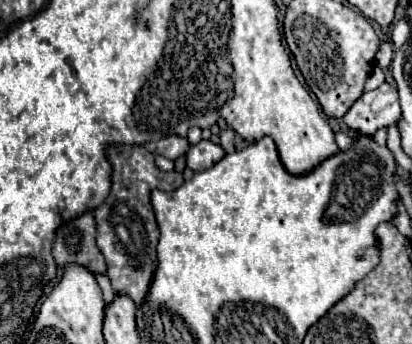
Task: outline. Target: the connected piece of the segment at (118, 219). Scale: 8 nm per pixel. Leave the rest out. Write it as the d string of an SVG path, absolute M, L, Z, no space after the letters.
M118 144L108 148L108 160L112 164L112 192L106 202L94 210L98 236L96 244L106 258L108 278L116 294L126 294L134 300L134 304L142 304L146 300L146 292L150 290L150 276L154 276L156 244L158 244L158 224L150 206L150 192L164 190L174 192L182 186L184 178L178 172L162 172L154 164L154 154L144 146Z

